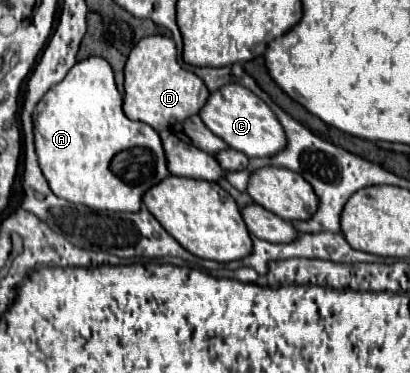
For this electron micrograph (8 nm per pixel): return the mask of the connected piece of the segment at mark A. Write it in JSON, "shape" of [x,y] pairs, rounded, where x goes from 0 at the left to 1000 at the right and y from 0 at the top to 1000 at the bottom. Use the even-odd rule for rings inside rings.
{"shape":[[[251,153],[193,164],[154,217],[100,260],[80,298],[80,367],[95,448],[129,517],[222,560],[339,566],[344,523],[407,475],[388,362],[300,303],[276,185]],[[280,416],[285,453],[271,453]]]}

